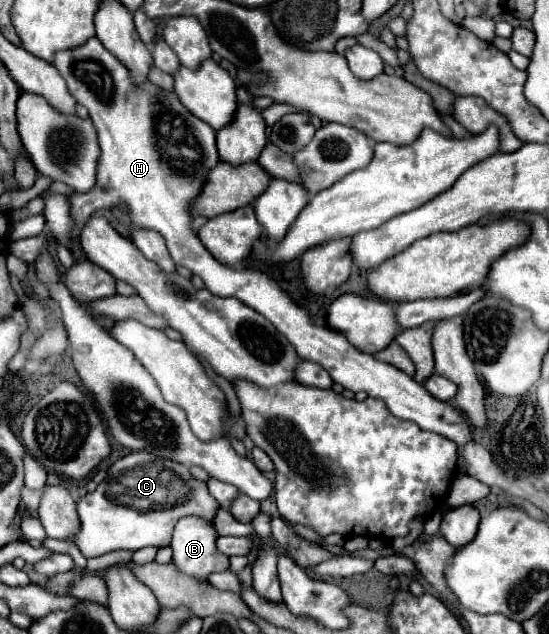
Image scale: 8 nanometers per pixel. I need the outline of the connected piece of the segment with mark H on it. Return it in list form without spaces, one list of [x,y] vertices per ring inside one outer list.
[[[91,37],[81,47],[59,51],[53,65],[65,79],[75,101],[87,107],[101,147],[97,185],[89,193],[67,197],[73,217],[71,237],[79,237],[81,227],[95,211],[125,205],[129,221],[135,229],[151,229],[163,235],[171,259],[177,265],[187,267],[193,275],[201,277],[213,295],[237,297],[241,303],[261,313],[281,335],[289,339],[301,359],[309,359],[325,367],[335,383],[355,393],[365,391],[369,397],[385,401],[387,409],[395,417],[405,421],[409,419],[423,431],[439,433],[457,445],[465,445],[465,441],[473,439],[467,423],[455,407],[429,397],[427,389],[413,377],[401,373],[401,369],[377,361],[373,355],[361,353],[343,337],[343,333],[325,325],[317,327],[311,321],[309,311],[299,307],[265,271],[251,267],[227,267],[203,247],[197,233],[191,229],[191,209],[207,181],[209,169],[219,163],[215,131],[205,121],[189,113],[189,109],[181,105],[175,91],[167,91],[157,85],[153,89],[149,79],[143,85],[135,85],[129,69],[115,59],[115,55],[107,51],[97,37]]]

